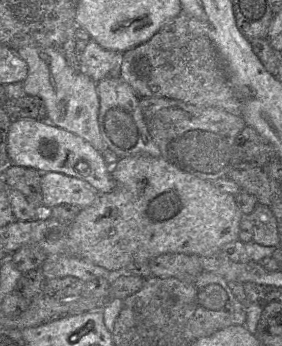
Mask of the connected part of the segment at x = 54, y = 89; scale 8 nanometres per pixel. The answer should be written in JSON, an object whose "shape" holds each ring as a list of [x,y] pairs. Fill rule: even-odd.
{"shape":[[[26,46],[17,50],[26,62],[28,74],[22,82],[26,95],[42,99],[46,108],[46,119],[53,125],[81,137],[97,151],[107,146],[98,124],[99,98],[96,83],[80,70],[74,70],[66,60],[61,48]]]}

